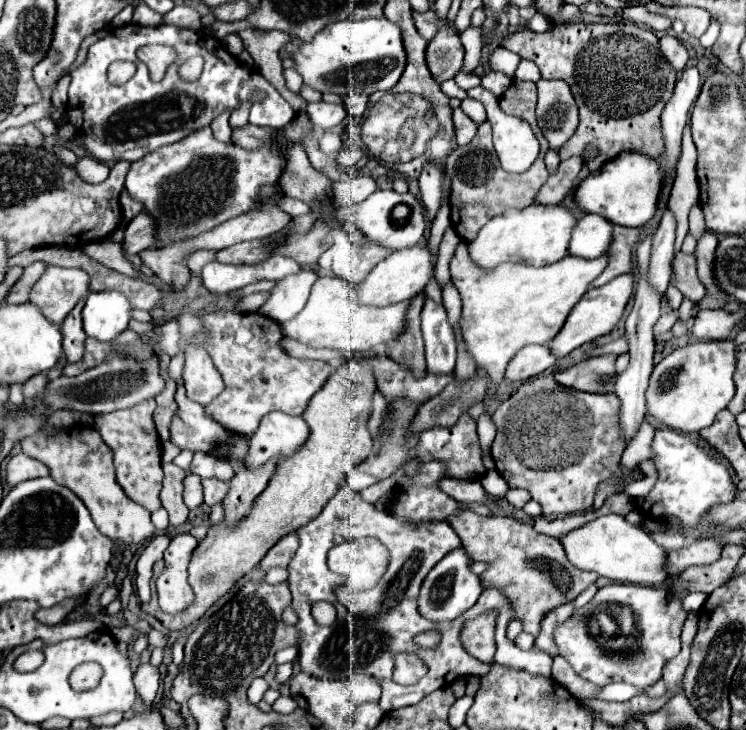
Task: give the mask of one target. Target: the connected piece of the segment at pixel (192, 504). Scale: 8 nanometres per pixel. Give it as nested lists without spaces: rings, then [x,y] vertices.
[[[186,474],[184,476],[184,504],[194,510],[202,504],[202,488],[200,488],[200,476]]]

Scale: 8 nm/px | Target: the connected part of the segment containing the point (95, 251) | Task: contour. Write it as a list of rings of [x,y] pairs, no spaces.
[[[108,239],[90,242],[82,247],[82,251],[92,259],[122,274],[128,274],[132,278],[140,278],[140,272],[134,270],[134,266],[124,258],[121,243]]]

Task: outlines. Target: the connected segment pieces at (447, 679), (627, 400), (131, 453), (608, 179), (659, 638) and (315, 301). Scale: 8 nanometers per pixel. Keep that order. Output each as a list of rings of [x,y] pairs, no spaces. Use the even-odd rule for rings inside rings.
[[[342,486],[338,494],[324,506],[324,510],[310,520],[306,526],[298,528],[298,550],[294,558],[288,564],[288,588],[292,594],[292,610],[298,616],[296,628],[298,628],[298,664],[300,670],[308,676],[322,678],[322,680],[342,680],[350,674],[368,674],[382,682],[386,694],[380,700],[382,712],[398,710],[404,706],[418,704],[426,694],[430,694],[436,688],[450,686],[458,676],[484,676],[492,664],[480,662],[474,656],[470,656],[462,644],[460,644],[460,630],[462,626],[490,610],[496,610],[498,616],[498,628],[496,628],[496,664],[508,666],[514,670],[524,670],[534,676],[550,676],[552,658],[548,654],[532,650],[520,650],[514,642],[506,638],[508,622],[512,620],[512,608],[508,608],[508,600],[496,590],[484,590],[476,606],[472,606],[464,616],[452,620],[452,622],[430,622],[416,612],[416,596],[420,590],[420,584],[424,576],[438,564],[440,558],[444,558],[450,550],[456,550],[462,546],[458,534],[452,530],[448,522],[434,522],[434,524],[422,524],[422,526],[410,526],[402,520],[396,520],[394,516],[388,516],[386,512],[376,512],[376,508],[362,500],[358,492],[354,492],[350,486]],[[356,538],[378,538],[390,552],[390,564],[380,578],[380,582],[358,594],[358,604],[354,604],[354,610],[346,610],[340,606],[338,620],[332,626],[318,626],[314,618],[310,616],[310,606],[314,602],[326,602],[326,584],[336,584],[336,574],[332,574],[326,566],[328,550],[342,542],[342,540],[356,540]],[[426,630],[440,632],[442,640],[438,648],[418,648],[414,642],[414,636]],[[396,652],[416,652],[422,660],[428,664],[428,674],[414,684],[414,698],[398,698],[406,692],[404,686],[392,684],[392,656]]]
[[[652,236],[644,238],[638,248],[636,248],[636,266],[638,266],[638,284],[636,284],[636,298],[634,298],[634,308],[626,320],[626,340],[628,340],[628,354],[630,362],[628,368],[618,376],[616,382],[616,396],[620,398],[620,440],[624,446],[630,444],[630,440],[636,436],[644,416],[646,416],[646,400],[644,392],[648,388],[648,376],[652,374],[654,368],[654,352],[656,352],[656,342],[652,336],[652,328],[656,320],[660,318],[660,294],[650,286],[648,282],[648,270],[650,270],[650,250],[652,250]]]
[[[148,400],[128,410],[116,410],[110,414],[94,416],[94,428],[100,432],[104,442],[114,450],[116,482],[122,486],[126,496],[136,504],[144,506],[148,512],[160,508],[160,488],[162,488],[162,466],[160,466],[160,438],[152,422],[152,412],[156,402]]]
[[[622,152],[616,160],[610,160],[598,172],[584,178],[576,192],[574,204],[584,214],[598,214],[612,224],[620,222],[648,222],[658,206],[662,184],[662,170],[654,158],[640,156],[636,152]]]
[[[610,584],[610,586],[604,586],[596,592],[596,596],[590,600],[588,606],[584,606],[582,610],[578,610],[572,618],[568,618],[564,624],[560,624],[560,628],[556,628],[556,644],[558,644],[558,650],[560,650],[560,656],[568,660],[568,664],[574,668],[574,672],[596,684],[596,686],[606,686],[610,682],[626,682],[626,684],[634,684],[636,688],[640,690],[646,690],[648,686],[656,684],[658,680],[662,680],[662,668],[668,660],[672,660],[678,652],[680,652],[680,632],[682,632],[682,624],[688,616],[688,610],[684,610],[682,606],[682,600],[684,600],[684,594],[678,594],[674,590],[668,590],[668,588],[656,588],[656,586],[640,586],[640,584]],[[592,602],[602,602],[602,606],[606,604],[628,604],[638,620],[638,626],[640,626],[640,636],[638,636],[638,644],[640,644],[640,650],[638,652],[628,652],[628,654],[622,654],[622,656],[616,656],[616,654],[604,654],[600,650],[600,646],[596,644],[596,640],[590,636],[590,630],[588,630],[588,622],[592,618]]]
[[[320,276],[312,286],[308,304],[292,320],[280,324],[284,336],[294,338],[312,348],[332,348],[340,352],[366,352],[378,344],[390,344],[394,336],[400,336],[406,328],[406,308],[408,302],[384,306],[384,308],[364,308],[356,304],[352,296],[352,286],[338,276]]]

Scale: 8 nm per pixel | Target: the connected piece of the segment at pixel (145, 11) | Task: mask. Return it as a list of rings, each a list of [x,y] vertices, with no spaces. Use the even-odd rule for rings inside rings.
[[[140,2],[134,10],[134,18],[132,18],[134,24],[140,24],[140,26],[160,26],[162,24],[162,16],[152,12],[144,2]]]

